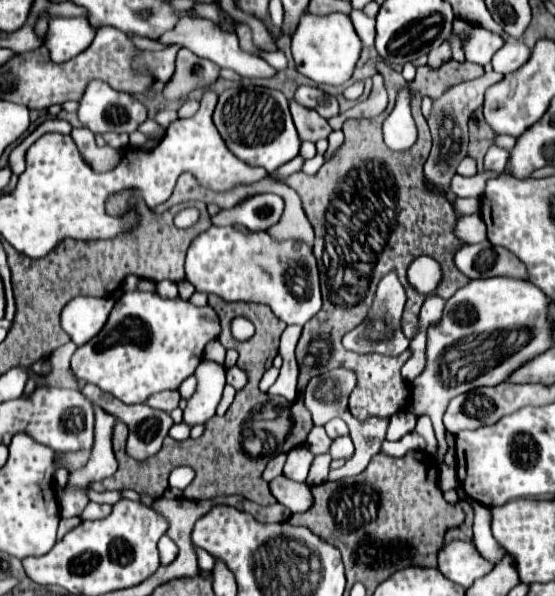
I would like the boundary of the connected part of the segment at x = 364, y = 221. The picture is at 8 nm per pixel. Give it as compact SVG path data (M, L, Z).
M446 62L444 66L432 70L428 66L418 66L416 78L406 82L400 72L392 70L392 86L408 88L412 92L412 116L418 128L418 140L412 148L394 152L384 144L382 122L386 114L370 120L348 120L342 128L346 140L314 176L296 172L284 178L284 184L298 192L302 208L316 232L314 256L318 260L320 282L322 282L322 310L306 322L302 336L296 346L296 358L300 366L298 390L304 390L312 376L326 374L334 368L346 366L356 374L356 388L350 394L350 412L356 420L368 422L370 418L390 418L392 414L406 408L406 398L410 386L402 380L401 368L411 356L408 349L400 356L380 356L380 354L356 354L342 346L342 336L356 328L368 314L376 286L380 278L394 270L396 264L404 264L404 288L410 304L416 304L420 312L426 296L418 294L416 288L406 280L406 268L418 256L436 258L442 268L442 282L436 294L444 300L454 296L468 278L454 268L454 252L464 246L454 240L450 228L454 228L454 208L442 198L434 196L424 186L422 164L426 162L432 146L430 128L420 112L424 96L432 100L440 98L448 88L480 78L484 68L472 62Z

